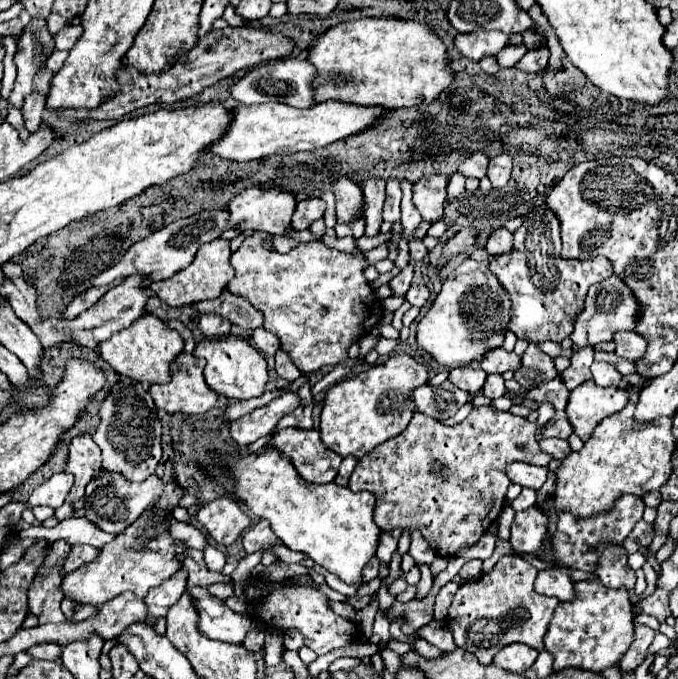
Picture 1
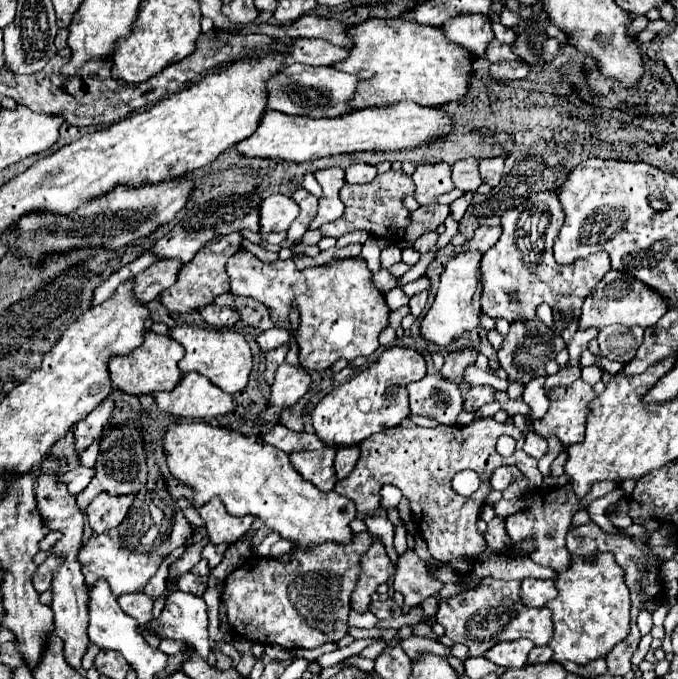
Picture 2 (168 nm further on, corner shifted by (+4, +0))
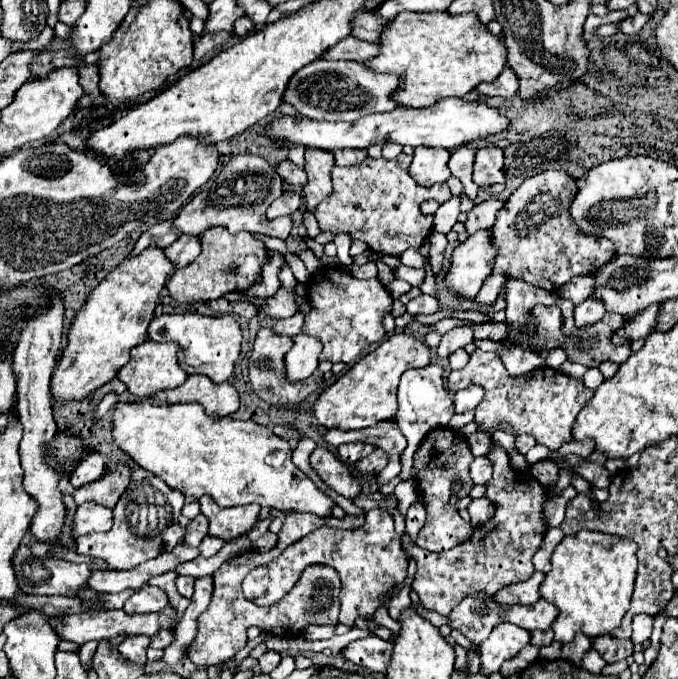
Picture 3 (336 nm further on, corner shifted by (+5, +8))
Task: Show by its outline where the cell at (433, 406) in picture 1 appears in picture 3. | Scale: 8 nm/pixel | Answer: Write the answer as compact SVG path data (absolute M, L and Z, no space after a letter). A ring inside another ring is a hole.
M428 364L424 368L406 370L402 374L400 386L398 386L398 404L400 404L400 410L396 412L396 418L400 422L400 428L402 428L408 444L401 455L402 470L399 476L402 481L407 481L413 470L413 456L420 440L432 428L448 426L448 422L454 416L454 398L452 398L452 392L444 384L444 368L440 364Z

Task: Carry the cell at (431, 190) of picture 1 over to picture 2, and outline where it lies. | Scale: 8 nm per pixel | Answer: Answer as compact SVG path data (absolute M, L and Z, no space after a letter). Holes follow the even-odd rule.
M447 162L439 164L419 164L413 174L415 180L415 198L421 206L433 204L441 194L455 188L451 180L451 166Z

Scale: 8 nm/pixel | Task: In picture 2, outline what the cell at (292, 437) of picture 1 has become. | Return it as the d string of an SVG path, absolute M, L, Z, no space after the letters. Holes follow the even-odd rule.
M323 448L323 450L315 450L315 452L297 452L297 454L291 454L289 458L291 458L291 464L295 466L295 470L305 480L315 484L323 492L333 490L333 486L337 482L337 476L333 470L335 450Z

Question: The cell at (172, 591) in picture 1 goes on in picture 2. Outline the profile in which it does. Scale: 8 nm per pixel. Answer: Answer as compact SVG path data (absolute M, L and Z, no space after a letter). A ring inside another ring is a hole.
M201 532L201 534L203 534L203 540L197 542L197 544L193 544L191 548L187 548L187 550L183 552L183 556L169 568L169 576L171 576L171 578L183 576L185 572L189 572L189 570L201 560L201 550L205 548L205 544L209 544L207 532Z

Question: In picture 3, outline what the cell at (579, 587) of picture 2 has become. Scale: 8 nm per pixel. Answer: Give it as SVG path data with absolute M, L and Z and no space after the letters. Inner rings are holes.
M580 530L574 536L564 536L552 554L552 570L540 586L540 596L560 610L552 624L554 640L566 644L576 634L598 638L620 626L630 608L636 578L636 550L634 542L600 532Z

